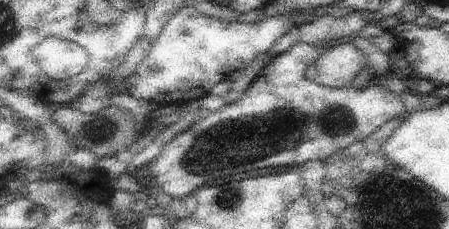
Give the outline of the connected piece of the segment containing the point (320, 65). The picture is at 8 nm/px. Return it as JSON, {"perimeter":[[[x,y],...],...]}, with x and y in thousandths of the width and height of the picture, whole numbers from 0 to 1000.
{"perimeter":[[[751,179],[704,262],[699,354],[733,384],[775,380],[795,341],[795,323],[820,288],[813,240],[784,183]]]}

